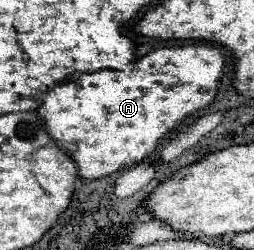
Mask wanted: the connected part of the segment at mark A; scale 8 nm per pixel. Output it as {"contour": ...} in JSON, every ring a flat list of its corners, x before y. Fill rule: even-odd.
{"contour":[[186,43,164,47,140,57,138,63,132,63,132,69,100,69,96,73,80,75,76,81,66,81,54,87,42,97,42,107,38,109,38,113,44,119,50,137,54,137,60,147,66,147,72,153,74,161,78,163,80,177,98,179,138,165,154,153,154,149,168,133,178,129,178,125,194,117,198,111,210,107,216,99,224,69,226,55,214,45]]}

